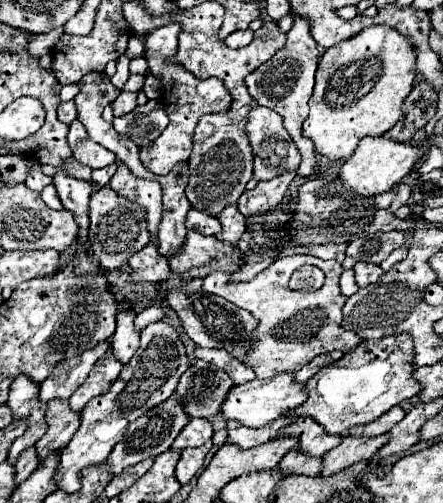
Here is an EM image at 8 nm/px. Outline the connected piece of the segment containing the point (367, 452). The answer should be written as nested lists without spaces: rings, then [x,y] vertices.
[[[386,435],[382,437],[342,437],[342,443],[338,447],[334,447],[330,453],[326,453],[326,457],[322,457],[322,477],[330,477],[358,461],[370,459],[382,445],[386,443]]]

